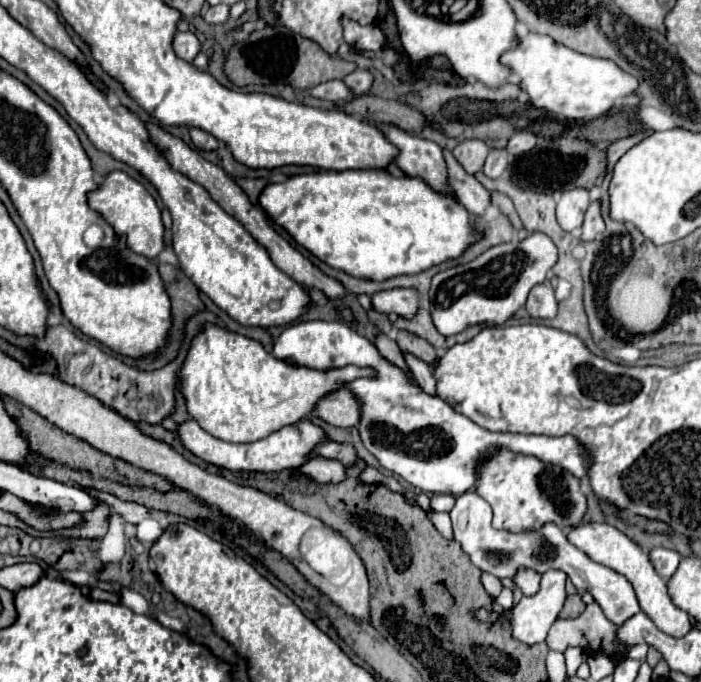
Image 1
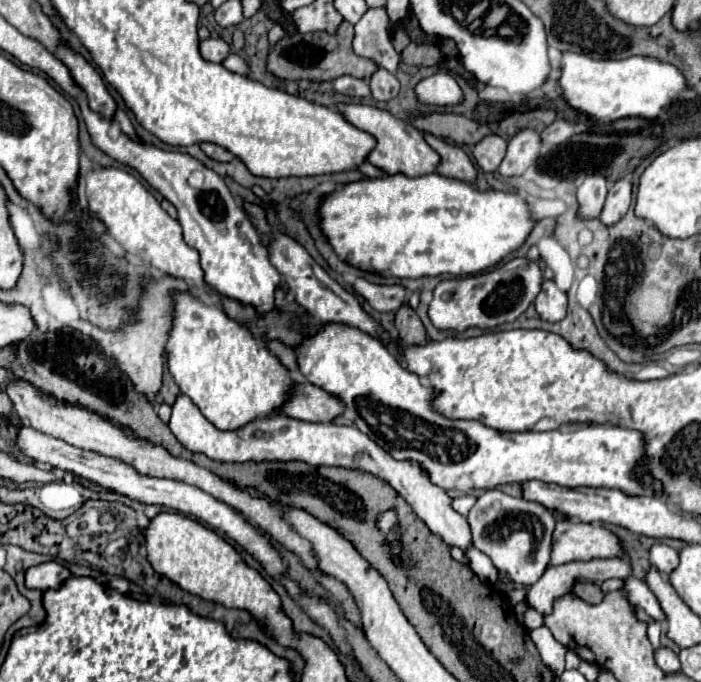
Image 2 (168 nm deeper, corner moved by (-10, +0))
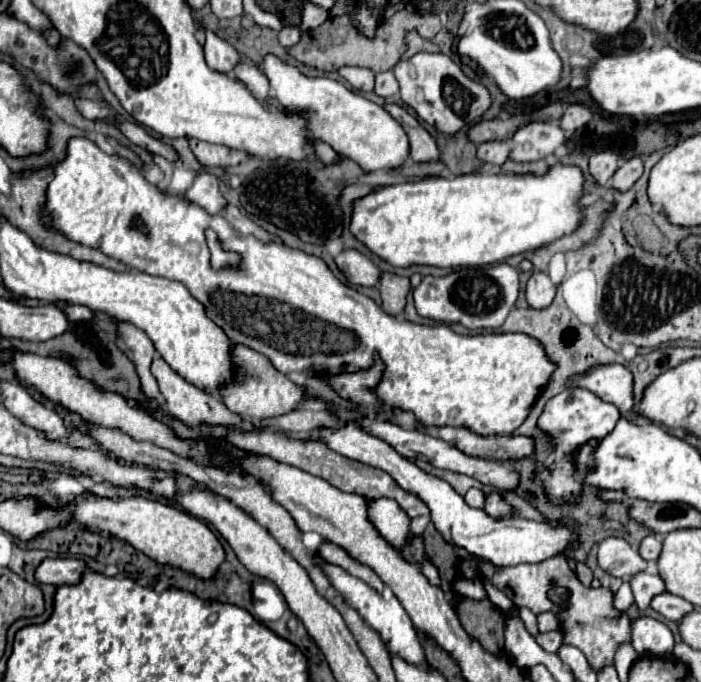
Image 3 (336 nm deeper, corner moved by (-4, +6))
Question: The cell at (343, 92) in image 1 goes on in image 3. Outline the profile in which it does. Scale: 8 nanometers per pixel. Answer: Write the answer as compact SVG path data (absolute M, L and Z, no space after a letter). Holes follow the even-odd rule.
M344 66L338 70L338 74L348 80L356 90L370 92L374 88L374 72L368 68L358 68L358 66Z

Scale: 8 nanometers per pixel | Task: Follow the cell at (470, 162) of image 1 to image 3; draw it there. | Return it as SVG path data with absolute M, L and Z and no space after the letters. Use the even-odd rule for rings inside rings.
M492 140L492 142L482 142L478 144L476 156L480 162L490 162L496 166L502 166L508 160L510 146L506 140Z

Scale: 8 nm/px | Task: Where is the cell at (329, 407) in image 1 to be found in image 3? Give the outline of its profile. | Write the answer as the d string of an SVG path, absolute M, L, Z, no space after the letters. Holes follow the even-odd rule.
M238 344L234 348L232 356L234 356L234 362L238 368L234 382L220 390L224 404L232 412L238 412L242 416L250 416L256 420L264 420L264 418L276 418L276 416L288 414L294 408L298 408L300 404L304 404L302 402L302 386L292 382L282 372L274 370L272 362L264 354L258 354L256 350L250 350L248 346Z

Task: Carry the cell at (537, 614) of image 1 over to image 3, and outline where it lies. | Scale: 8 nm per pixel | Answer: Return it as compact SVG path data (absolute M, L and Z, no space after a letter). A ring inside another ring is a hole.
M606 538L598 544L598 564L610 576L626 580L646 570L646 560L622 538Z

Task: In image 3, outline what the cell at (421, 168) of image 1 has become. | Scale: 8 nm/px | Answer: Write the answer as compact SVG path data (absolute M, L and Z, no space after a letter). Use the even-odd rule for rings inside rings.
M268 54L260 64L276 92L278 102L294 112L306 110L310 132L330 144L342 156L354 160L364 172L400 168L410 156L410 142L404 128L386 112L384 106L366 100L360 94L350 92L330 78L308 78L298 68L284 64L276 56Z

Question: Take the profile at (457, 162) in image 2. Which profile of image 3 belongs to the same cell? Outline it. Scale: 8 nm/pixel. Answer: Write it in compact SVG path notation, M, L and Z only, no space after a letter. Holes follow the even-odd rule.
M386 104L384 106L406 130L410 138L410 158L414 162L436 162L440 160L440 148L436 144L436 138L414 118L408 110L396 104Z

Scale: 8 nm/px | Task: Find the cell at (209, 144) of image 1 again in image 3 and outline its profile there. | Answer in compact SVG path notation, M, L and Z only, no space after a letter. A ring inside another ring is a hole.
M194 138L190 140L190 148L196 154L196 158L208 166L234 166L246 158L246 154L240 150L232 150L232 148L218 146L218 144L208 144L208 142L194 140Z

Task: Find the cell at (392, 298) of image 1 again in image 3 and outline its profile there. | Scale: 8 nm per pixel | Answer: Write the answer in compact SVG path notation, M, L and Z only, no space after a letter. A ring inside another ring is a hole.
M346 250L336 256L336 266L354 286L376 286L380 282L380 270L358 250Z

